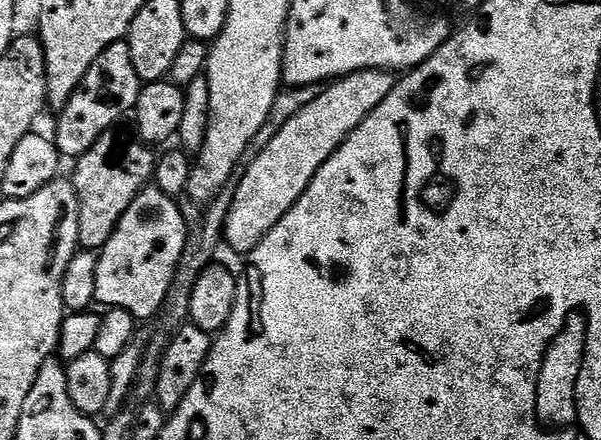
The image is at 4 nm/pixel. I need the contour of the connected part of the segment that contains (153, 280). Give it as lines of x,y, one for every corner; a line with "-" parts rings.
154,185
143,187
130,201
130,207
122,213
110,241
98,252
98,273
96,274
96,303
108,303
112,307
121,307
129,311
138,321
155,320
163,307
167,293
170,292
172,278
175,275
179,258
182,257
184,246
190,230
189,224
184,224
184,215
175,198

